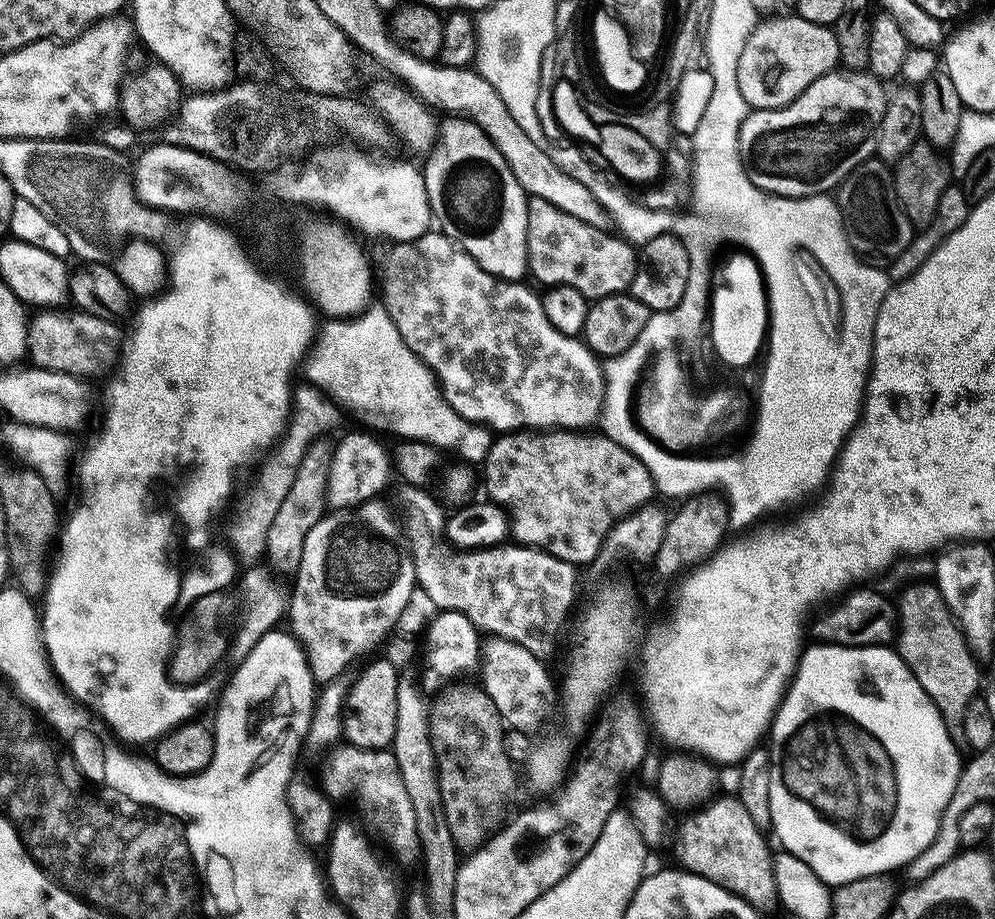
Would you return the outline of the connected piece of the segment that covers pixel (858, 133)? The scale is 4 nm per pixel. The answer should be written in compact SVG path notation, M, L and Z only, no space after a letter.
M833 70L814 81L802 95L786 106L749 111L741 123L739 133L739 152L741 157L746 158L747 173L757 187L775 196L831 193L863 160L873 159L885 99L885 85L875 76Z

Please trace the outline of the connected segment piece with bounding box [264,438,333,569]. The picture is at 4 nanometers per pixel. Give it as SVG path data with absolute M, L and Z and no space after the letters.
M320 439L305 453L304 461L301 462L300 469L282 506L278 506L278 514L274 514L274 522L270 522L270 530L264 539L264 556L266 561L268 560L269 569L288 567L291 569L293 566L298 566L302 562L306 534L325 515L326 487L333 450L333 445L327 442L327 439Z

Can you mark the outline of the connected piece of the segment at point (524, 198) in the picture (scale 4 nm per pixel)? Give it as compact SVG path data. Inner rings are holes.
M456 114L451 117L453 120L448 120L440 128L440 137L436 140L436 145L432 148L432 153L428 156L428 161L422 164L424 173L424 181L426 182L426 190L428 191L428 201L432 206L432 215L437 221L440 220L445 224L445 229L451 230L454 233L455 239L458 241L461 248L473 256L486 271L492 273L493 276L499 276L505 280L519 281L523 272L529 271L528 267L528 196L524 188L519 184L518 178L515 177L514 170L509 166L506 158L499 152L498 146L495 145L494 139L488 136L487 133L478 125L477 121L472 118L465 118L463 115Z

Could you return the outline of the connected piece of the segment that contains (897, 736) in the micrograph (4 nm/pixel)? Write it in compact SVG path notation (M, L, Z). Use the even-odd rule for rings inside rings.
M816 642L816 645L805 647L796 675L792 677L784 699L780 702L780 709L772 721L770 740L770 818L775 829L774 836L780 839L779 847L785 852L791 852L818 878L823 884L839 886L854 882L867 876L882 876L895 873L895 868L903 869L912 860L923 854L928 846L934 842L939 830L939 819L946 809L947 803L954 794L955 784L959 780L962 769L962 759L958 753L958 745L952 741L948 727L940 716L934 702L922 690L918 678L908 669L899 654L888 646L873 646L870 648L844 648L841 644Z

